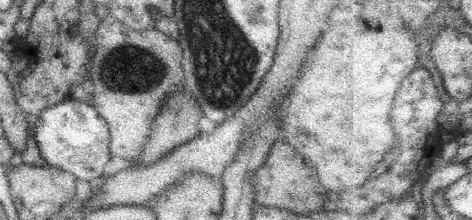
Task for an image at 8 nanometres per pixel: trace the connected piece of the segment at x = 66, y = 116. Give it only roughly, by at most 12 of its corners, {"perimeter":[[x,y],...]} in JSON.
{"perimeter":[[72,98],[44,109],[32,139],[45,165],[100,178],[109,131]]}

